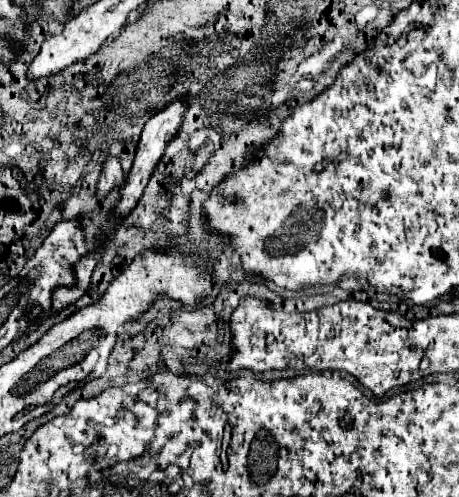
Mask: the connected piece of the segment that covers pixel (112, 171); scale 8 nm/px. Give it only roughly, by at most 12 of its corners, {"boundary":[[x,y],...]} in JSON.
{"boundary":[[107,156],[97,182],[97,198],[125,184],[117,156]]}

